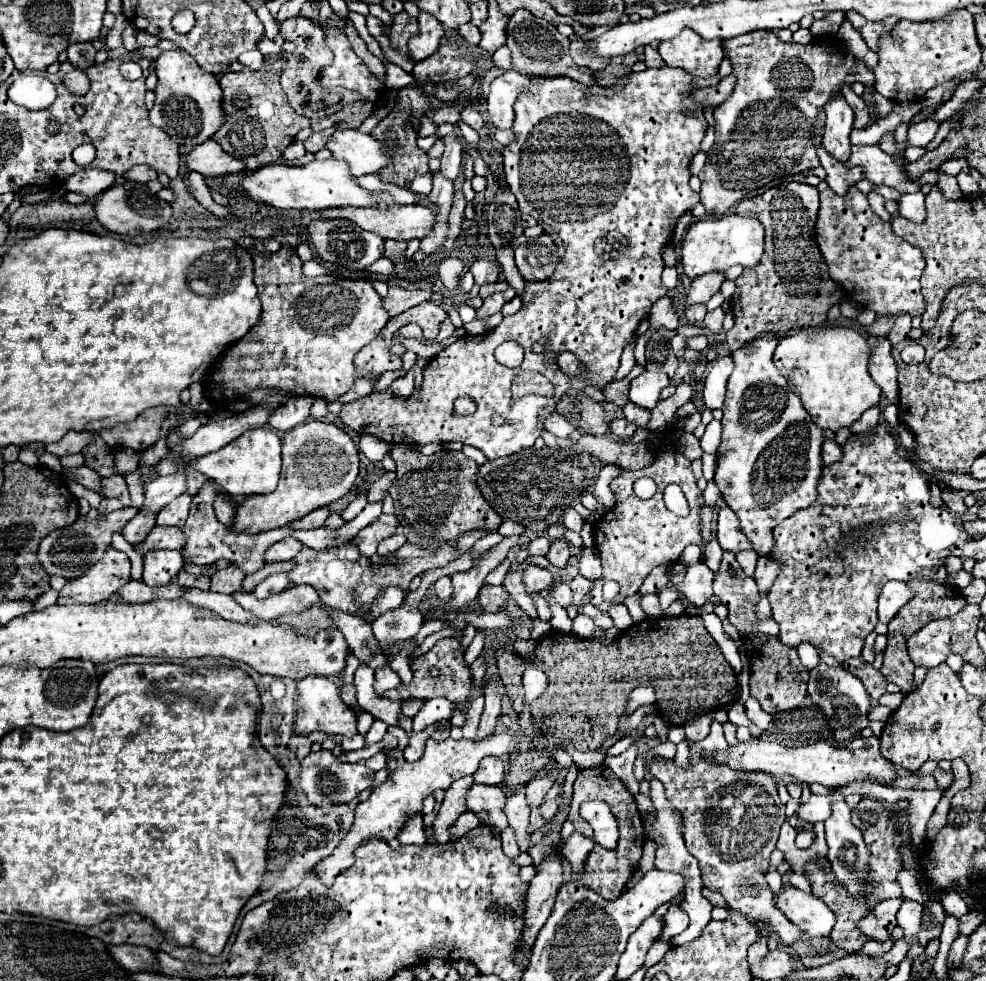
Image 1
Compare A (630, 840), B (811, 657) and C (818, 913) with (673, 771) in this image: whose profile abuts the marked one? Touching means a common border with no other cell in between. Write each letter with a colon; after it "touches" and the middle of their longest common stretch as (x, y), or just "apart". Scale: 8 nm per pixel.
A: apart
B: apart
C: touches (786, 916)

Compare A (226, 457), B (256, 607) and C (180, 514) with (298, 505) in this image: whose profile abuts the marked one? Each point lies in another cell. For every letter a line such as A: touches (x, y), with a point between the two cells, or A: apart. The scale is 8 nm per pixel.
A: touches (279, 474)
B: apart
C: apart

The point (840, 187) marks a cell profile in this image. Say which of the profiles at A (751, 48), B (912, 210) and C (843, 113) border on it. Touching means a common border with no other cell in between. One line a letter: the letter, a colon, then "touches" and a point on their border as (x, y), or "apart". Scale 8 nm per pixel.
A: touches (817, 156)
B: apart
C: touches (831, 154)

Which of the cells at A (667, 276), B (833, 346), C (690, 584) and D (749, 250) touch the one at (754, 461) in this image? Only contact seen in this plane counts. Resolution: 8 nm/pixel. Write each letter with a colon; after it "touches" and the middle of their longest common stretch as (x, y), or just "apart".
A: apart
B: touches (792, 389)
C: apart
D: apart

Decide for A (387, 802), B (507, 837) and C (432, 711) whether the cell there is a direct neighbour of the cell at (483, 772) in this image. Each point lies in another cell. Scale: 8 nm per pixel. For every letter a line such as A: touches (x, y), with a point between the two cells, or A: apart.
A: touches (487, 757)
B: apart
C: apart

